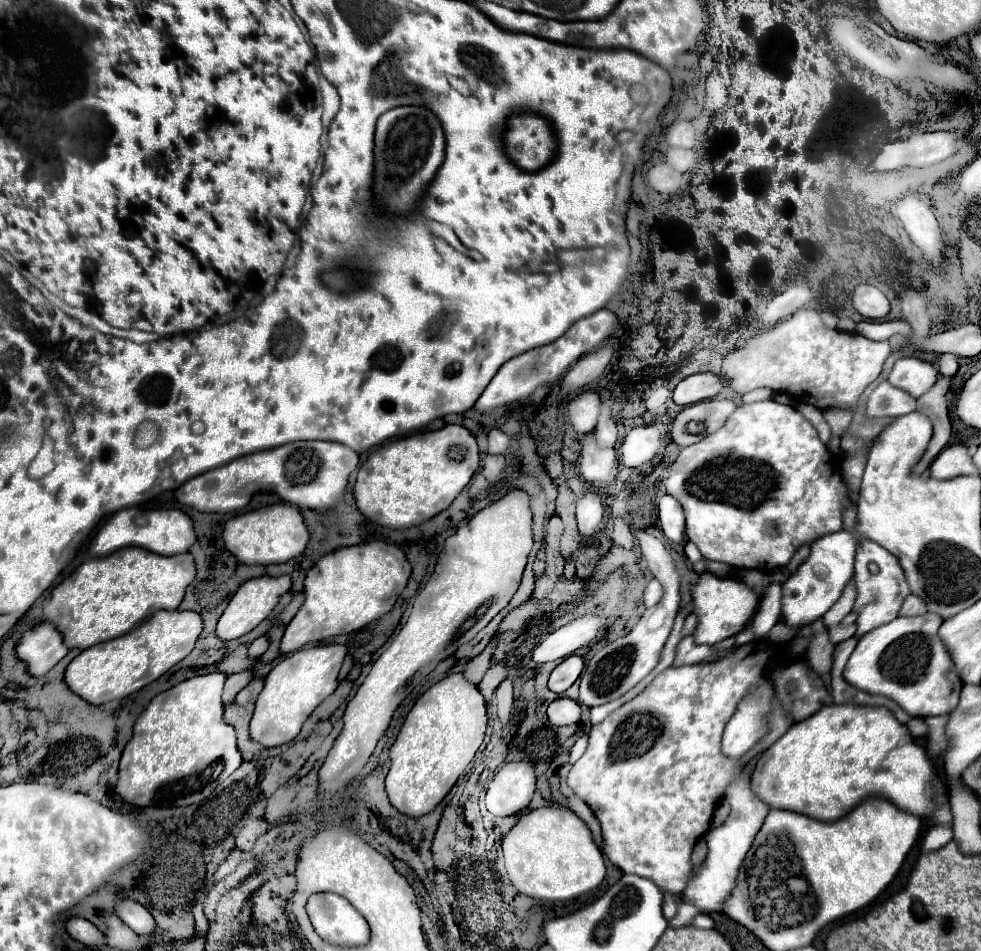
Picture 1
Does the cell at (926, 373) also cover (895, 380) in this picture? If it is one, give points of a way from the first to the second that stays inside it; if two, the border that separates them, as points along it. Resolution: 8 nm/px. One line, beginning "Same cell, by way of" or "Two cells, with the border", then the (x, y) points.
Same cell, by way of (905, 366)

